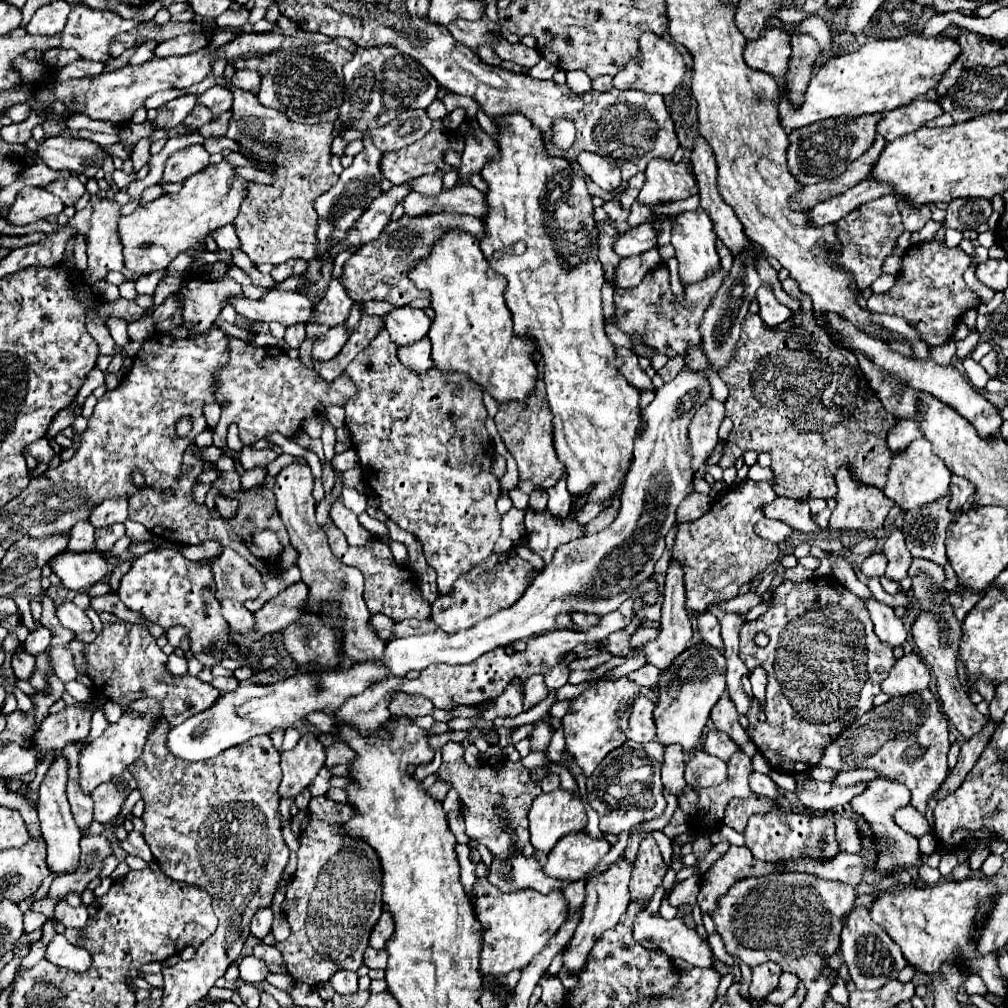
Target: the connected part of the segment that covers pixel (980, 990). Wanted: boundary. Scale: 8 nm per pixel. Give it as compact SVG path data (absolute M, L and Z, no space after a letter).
M977 974L969 975L965 980L963 987L969 995L978 994L985 996L988 992L984 982Z

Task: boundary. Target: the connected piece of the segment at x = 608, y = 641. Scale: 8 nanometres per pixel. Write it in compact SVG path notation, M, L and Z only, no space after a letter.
M633 616L631 618L631 624L625 626L623 630L619 632L613 632L609 634L605 640L599 642L599 650L603 652L609 652L609 654L629 654L631 652L631 646L629 646L629 638L637 632L637 628L641 628L643 620L639 616Z

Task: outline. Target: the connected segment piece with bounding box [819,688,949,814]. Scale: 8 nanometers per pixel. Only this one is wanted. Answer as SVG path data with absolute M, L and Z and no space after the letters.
M925 688L923 692L913 692L911 696L891 698L887 704L877 706L865 716L861 716L859 720L855 720L855 724L851 724L829 748L825 748L819 766L827 766L839 772L855 770L855 768L875 768L881 772L881 778L905 784L913 794L911 804L921 814L925 814L929 794L933 794L943 784L949 772L947 770L947 752L949 752L947 736L949 736L949 724L947 724L947 718L943 716L943 710L939 708L939 698L935 698L935 694L929 688Z

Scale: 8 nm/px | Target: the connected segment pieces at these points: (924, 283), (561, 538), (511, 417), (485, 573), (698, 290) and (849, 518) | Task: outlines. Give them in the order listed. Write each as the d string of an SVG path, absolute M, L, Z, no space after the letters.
M931 240L913 244L903 254L903 272L897 276L895 286L885 294L871 294L867 300L869 310L903 316L915 330L921 340L929 346L941 346L951 336L963 312L977 304L977 294L967 288L963 272L969 268L971 258L957 246L947 248L945 242Z
M579 496L579 500L573 498L571 504L571 512L567 518L557 518L553 514L549 514L547 510L537 512L533 508L525 510L525 528L527 528L527 546L539 554L545 564L551 562L553 552L561 546L567 544L569 540L575 538L583 538L583 526L575 520L575 512L579 508L583 508L587 504L587 500L583 500Z
M535 392L527 396L523 402L511 402L499 406L499 412L495 414L497 432L505 444L505 448L511 452L511 456L517 460L519 466L519 478L531 480L535 486L551 488L557 484L557 480L563 476L565 468L555 456L553 448L553 432L551 432L551 410L547 408L547 402L539 398Z
M515 550L503 554L493 552L487 560L483 560L483 564L477 564L471 568L471 572L467 572L467 576L461 576L447 596L439 594L439 598L431 604L431 620L449 634L455 634L459 628L471 628L479 620L485 620L487 616L493 616L495 612L515 604L529 588L533 580L531 572L533 566L519 558Z
M657 266L645 274L639 286L615 290L617 328L629 334L639 332L639 336L643 336L643 344L655 348L655 352L661 352L667 358L681 356L687 362L687 350L701 348L699 324L703 320L703 312L711 306L711 300L725 278L727 270L719 268L719 272L711 272L711 276L707 276L707 280L701 280L701 284L683 286L683 302L679 302L671 292L669 270L665 266Z
M841 466L837 470L835 484L837 508L831 514L829 528L851 528L869 532L877 530L883 524L893 504L879 488L855 480L847 466Z

